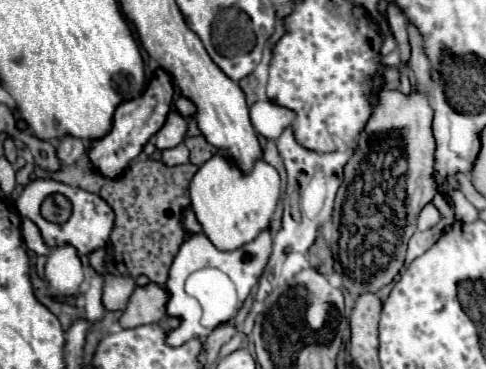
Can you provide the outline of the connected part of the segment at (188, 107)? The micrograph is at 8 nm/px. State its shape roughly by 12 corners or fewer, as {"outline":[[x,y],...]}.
{"outline":[[186,97],[176,101],[182,117],[196,115],[196,105]]}

